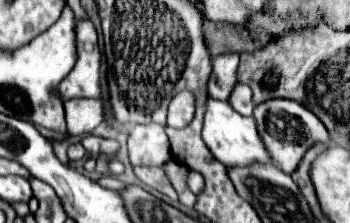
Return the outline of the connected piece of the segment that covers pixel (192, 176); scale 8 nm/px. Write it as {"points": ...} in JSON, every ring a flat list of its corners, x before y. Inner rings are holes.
{"points":[[188,169,187,172,187,188,193,192,193,194,198,194,203,190,203,176,195,170]]}

